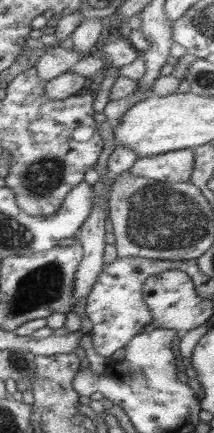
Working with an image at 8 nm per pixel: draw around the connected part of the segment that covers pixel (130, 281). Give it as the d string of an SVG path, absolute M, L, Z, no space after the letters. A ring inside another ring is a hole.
M128 255L116 257L114 261L101 270L96 283L86 298L86 309L92 330L88 336L92 340L94 352L110 359L115 351L125 346L138 333L150 328L150 311L142 297L142 287L148 277L170 270L168 260L148 259Z

